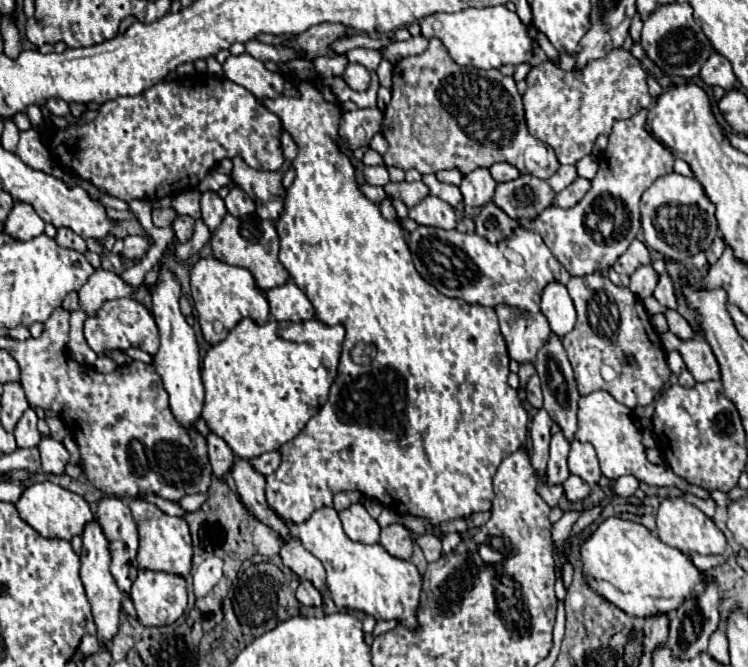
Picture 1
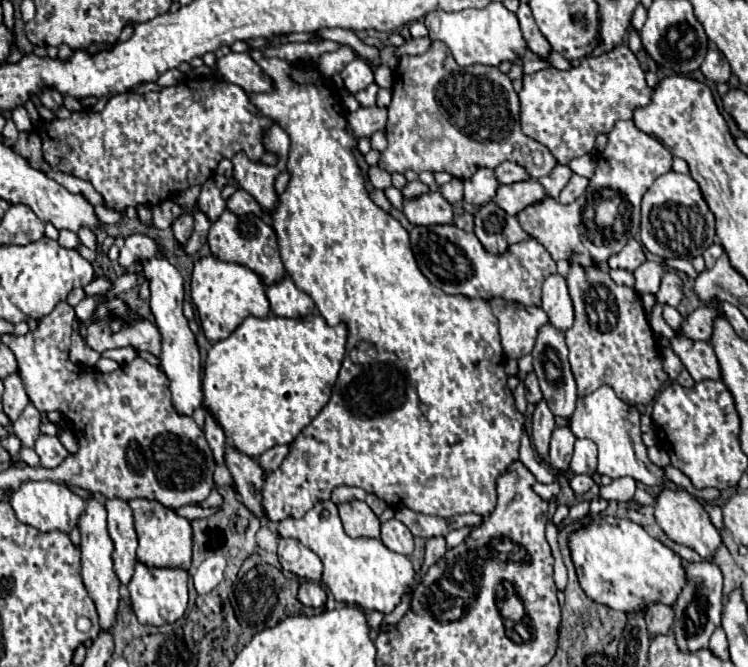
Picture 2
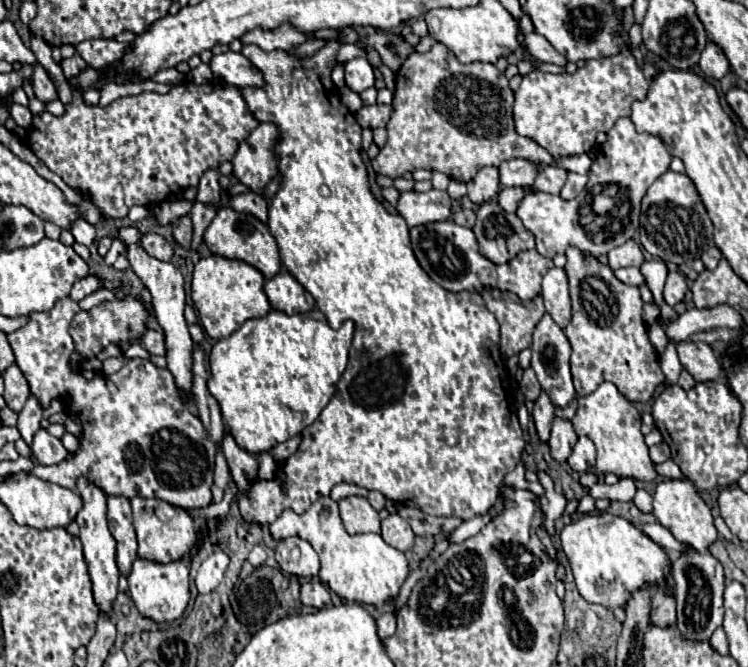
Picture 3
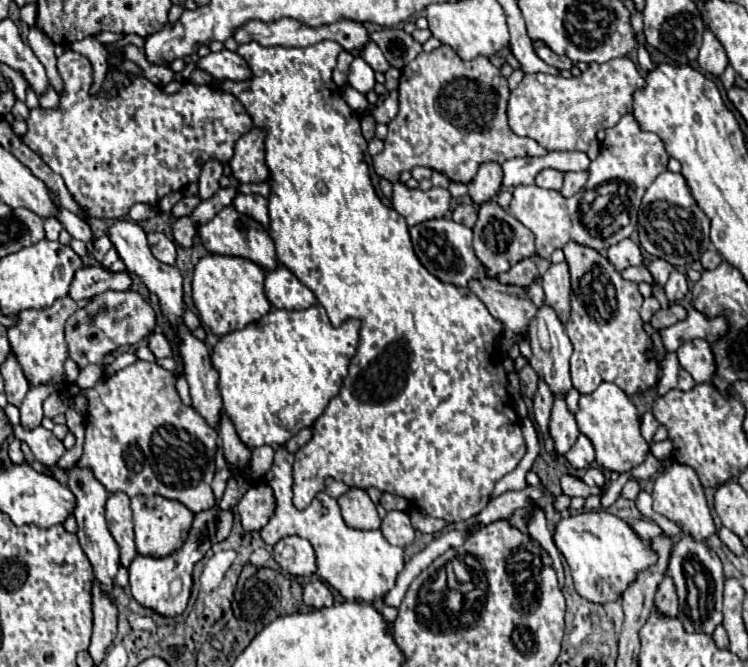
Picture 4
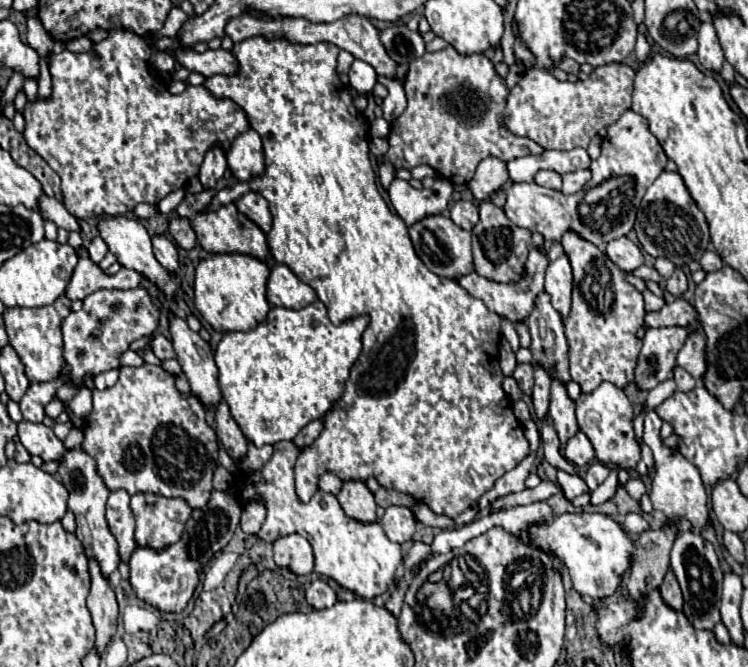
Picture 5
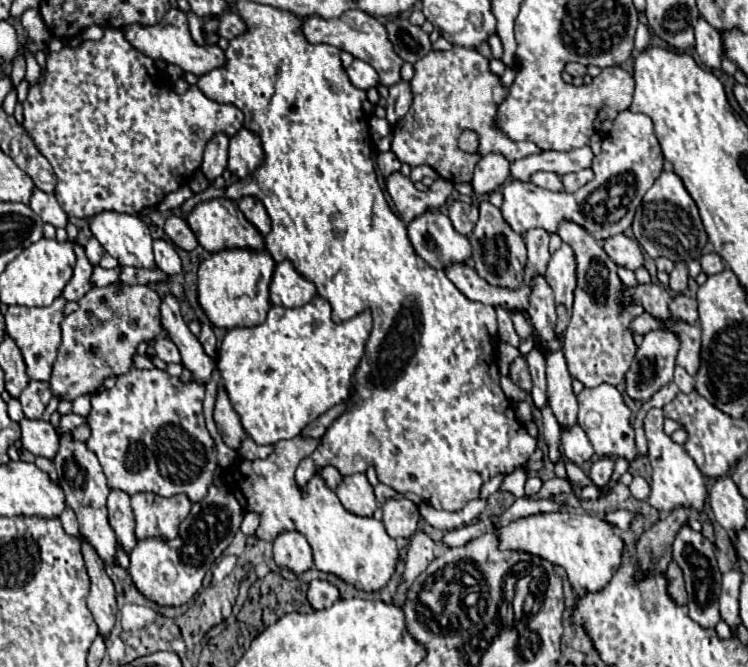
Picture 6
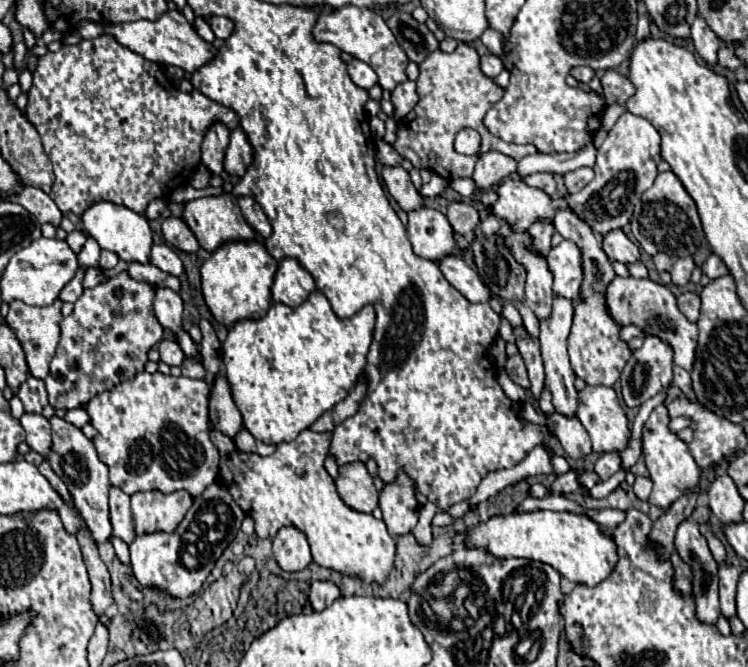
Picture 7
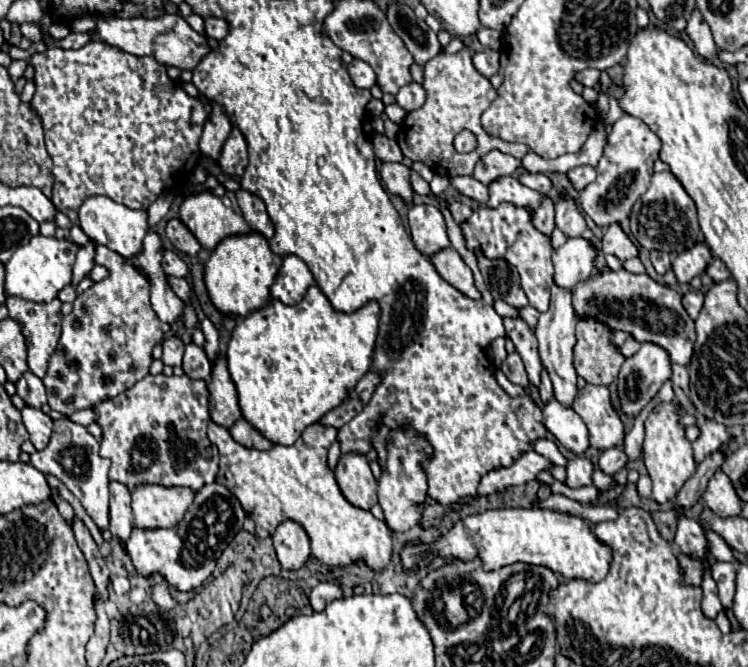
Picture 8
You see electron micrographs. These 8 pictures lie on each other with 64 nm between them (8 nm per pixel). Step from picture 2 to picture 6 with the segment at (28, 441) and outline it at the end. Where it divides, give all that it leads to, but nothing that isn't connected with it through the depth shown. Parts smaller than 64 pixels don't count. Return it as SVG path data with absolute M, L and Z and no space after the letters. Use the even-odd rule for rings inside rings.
M30 382L18 400L22 404L22 412L26 418L40 420L50 398L52 398L52 390L48 382Z

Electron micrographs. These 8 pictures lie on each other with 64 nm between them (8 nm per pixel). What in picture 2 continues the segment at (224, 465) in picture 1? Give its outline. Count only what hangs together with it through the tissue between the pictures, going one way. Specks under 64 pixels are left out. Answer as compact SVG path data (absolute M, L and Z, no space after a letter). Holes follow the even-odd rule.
M206 414L206 426L204 426L204 434L206 434L206 440L212 448L212 454L214 454L214 462L216 464L224 464L224 454L226 454L226 438L220 430L220 426L216 424L214 416L212 414Z

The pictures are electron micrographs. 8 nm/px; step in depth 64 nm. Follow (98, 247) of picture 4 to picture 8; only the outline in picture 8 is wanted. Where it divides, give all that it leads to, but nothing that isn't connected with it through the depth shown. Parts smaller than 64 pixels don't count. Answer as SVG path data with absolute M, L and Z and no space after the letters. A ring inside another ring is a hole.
M86 242L86 246L82 246L76 254L76 264L74 264L74 276L72 276L72 284L78 284L92 268L94 268L94 254L96 254L96 244L94 242Z

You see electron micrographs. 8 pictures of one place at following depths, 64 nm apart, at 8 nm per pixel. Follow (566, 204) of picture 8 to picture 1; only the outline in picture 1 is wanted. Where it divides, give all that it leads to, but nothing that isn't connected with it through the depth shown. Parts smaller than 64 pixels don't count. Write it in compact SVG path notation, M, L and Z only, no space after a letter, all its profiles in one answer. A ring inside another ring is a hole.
M602 274L570 278L568 294L576 306L578 320L574 330L562 338L562 344L572 364L580 396L606 390L628 408L648 406L670 380L672 372L666 364L666 352L658 332L652 322L648 326L650 314L640 298L626 288L614 286Z

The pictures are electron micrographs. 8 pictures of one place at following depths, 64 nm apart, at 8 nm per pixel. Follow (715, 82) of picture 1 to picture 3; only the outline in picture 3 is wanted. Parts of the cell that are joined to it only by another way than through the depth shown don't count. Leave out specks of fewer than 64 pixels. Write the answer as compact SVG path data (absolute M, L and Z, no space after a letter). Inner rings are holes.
M708 42L708 46L704 48L700 58L700 68L708 78L716 78L716 80L722 80L730 72L726 54L714 42Z

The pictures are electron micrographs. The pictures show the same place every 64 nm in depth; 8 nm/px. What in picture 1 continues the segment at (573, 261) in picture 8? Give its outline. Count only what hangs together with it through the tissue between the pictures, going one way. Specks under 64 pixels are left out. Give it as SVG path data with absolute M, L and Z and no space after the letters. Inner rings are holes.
M554 282L554 284L548 284L544 288L542 314L548 318L550 330L560 338L574 328L576 310L574 310L572 298L568 296L566 286L562 286L560 282Z

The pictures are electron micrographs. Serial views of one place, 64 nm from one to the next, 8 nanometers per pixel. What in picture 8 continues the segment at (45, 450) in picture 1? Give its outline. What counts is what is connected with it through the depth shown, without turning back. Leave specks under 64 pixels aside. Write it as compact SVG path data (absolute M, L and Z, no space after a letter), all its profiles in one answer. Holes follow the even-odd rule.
M26 406L22 410L22 422L30 434L30 442L34 444L36 450L44 450L48 446L50 434L52 434L52 418L46 416L38 408Z

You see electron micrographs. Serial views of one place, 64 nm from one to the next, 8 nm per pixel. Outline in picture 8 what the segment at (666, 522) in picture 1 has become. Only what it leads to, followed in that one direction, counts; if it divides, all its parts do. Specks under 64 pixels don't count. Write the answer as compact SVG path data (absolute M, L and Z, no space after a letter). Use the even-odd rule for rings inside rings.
M664 402L658 404L648 420L646 420L646 438L644 438L644 464L648 468L648 474L654 482L652 490L652 500L658 504L666 504L676 498L684 482L696 472L696 462L692 458L692 446L684 436L684 428L678 424L680 416L676 414L678 404L674 402Z

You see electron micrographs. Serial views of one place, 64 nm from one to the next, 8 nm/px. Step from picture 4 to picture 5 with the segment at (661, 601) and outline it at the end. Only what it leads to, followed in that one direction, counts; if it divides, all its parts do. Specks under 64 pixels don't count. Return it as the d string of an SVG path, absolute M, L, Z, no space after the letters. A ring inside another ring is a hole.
M672 570L666 572L664 582L660 584L660 594L662 594L662 600L664 600L672 610L682 610L682 592L680 592L678 580L674 578Z

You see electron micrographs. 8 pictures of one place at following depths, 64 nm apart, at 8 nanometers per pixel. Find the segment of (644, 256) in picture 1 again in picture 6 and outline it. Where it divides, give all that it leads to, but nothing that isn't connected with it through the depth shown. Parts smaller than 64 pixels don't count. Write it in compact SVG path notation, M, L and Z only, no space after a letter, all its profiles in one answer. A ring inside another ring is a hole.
M618 234L618 236L608 238L604 250L622 268L636 270L636 268L644 266L644 256L642 256L642 250L640 250L638 242L626 238L624 234Z

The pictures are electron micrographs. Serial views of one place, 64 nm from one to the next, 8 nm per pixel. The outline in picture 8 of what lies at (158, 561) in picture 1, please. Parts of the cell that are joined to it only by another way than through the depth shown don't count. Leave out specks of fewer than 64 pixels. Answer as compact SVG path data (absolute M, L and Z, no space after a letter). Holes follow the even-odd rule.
M138 486L132 492L134 526L144 530L174 528L194 500L190 488Z

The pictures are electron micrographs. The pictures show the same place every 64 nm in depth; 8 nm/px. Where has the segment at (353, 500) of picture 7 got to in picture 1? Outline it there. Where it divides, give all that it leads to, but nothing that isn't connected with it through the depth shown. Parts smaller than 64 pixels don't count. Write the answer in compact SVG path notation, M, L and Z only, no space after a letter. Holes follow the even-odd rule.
M352 504L350 508L340 512L340 520L344 526L344 532L350 540L362 542L362 544L378 544L380 538L380 526L378 522L366 512L362 504Z

